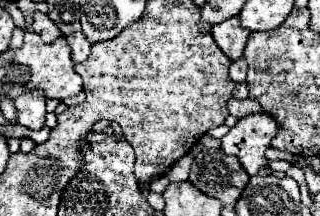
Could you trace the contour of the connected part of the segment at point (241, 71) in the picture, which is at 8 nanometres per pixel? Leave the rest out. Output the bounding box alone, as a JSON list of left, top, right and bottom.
[229,58,247,82]

